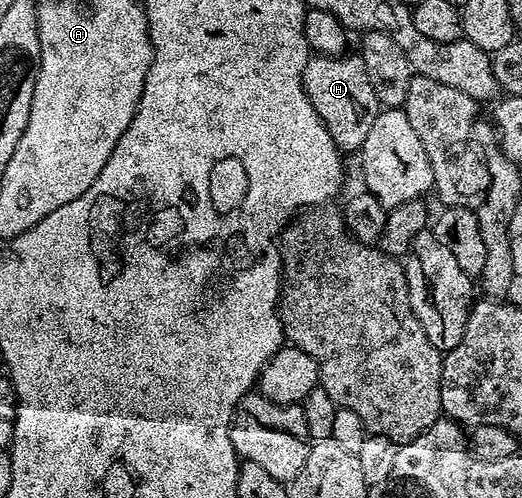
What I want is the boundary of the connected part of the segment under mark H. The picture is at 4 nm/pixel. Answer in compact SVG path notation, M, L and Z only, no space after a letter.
M357 53L312 54L303 70L303 88L313 109L317 109L317 117L321 117L329 129L329 137L337 144L340 152L362 151L365 137L381 110L377 93L373 93L373 85L369 85L369 73L365 73L363 58Z

